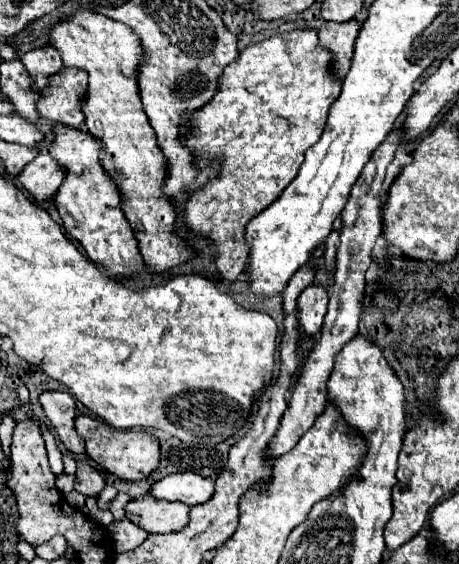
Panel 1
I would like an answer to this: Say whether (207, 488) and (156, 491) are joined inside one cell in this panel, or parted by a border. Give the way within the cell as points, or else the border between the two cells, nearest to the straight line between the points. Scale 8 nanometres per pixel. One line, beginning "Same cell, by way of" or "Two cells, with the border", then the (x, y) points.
Same cell, by way of (182, 488)

